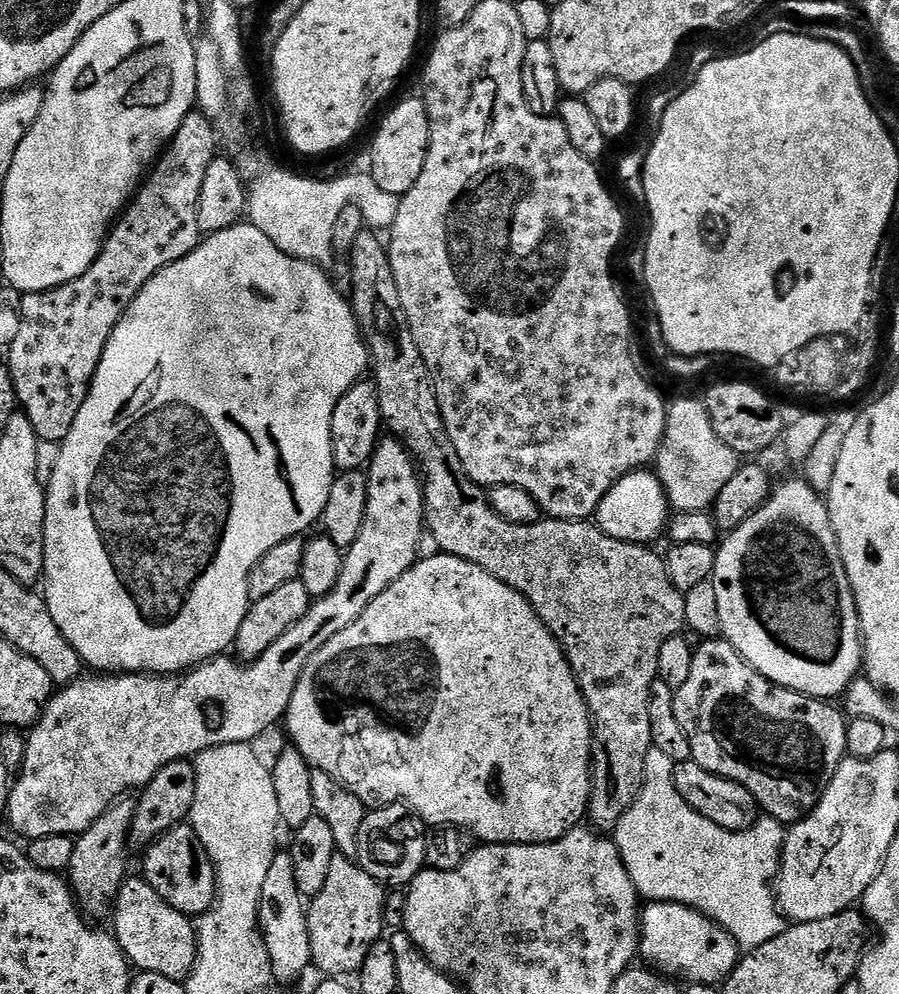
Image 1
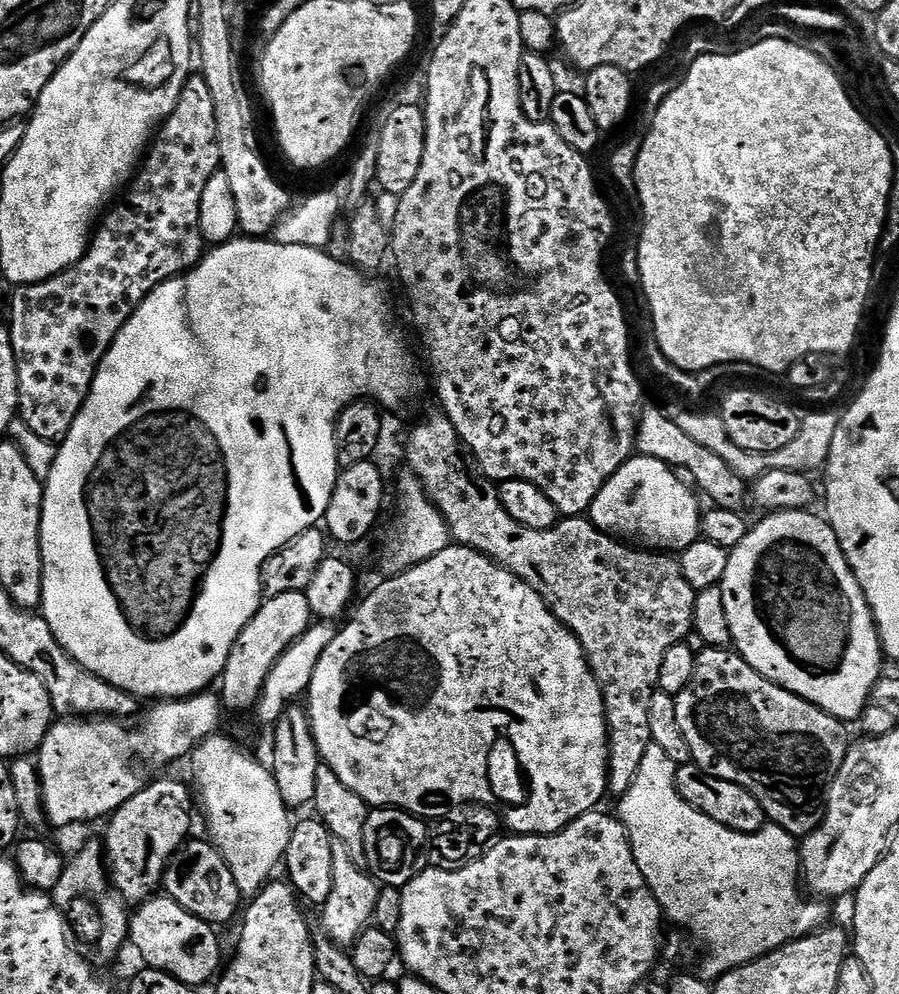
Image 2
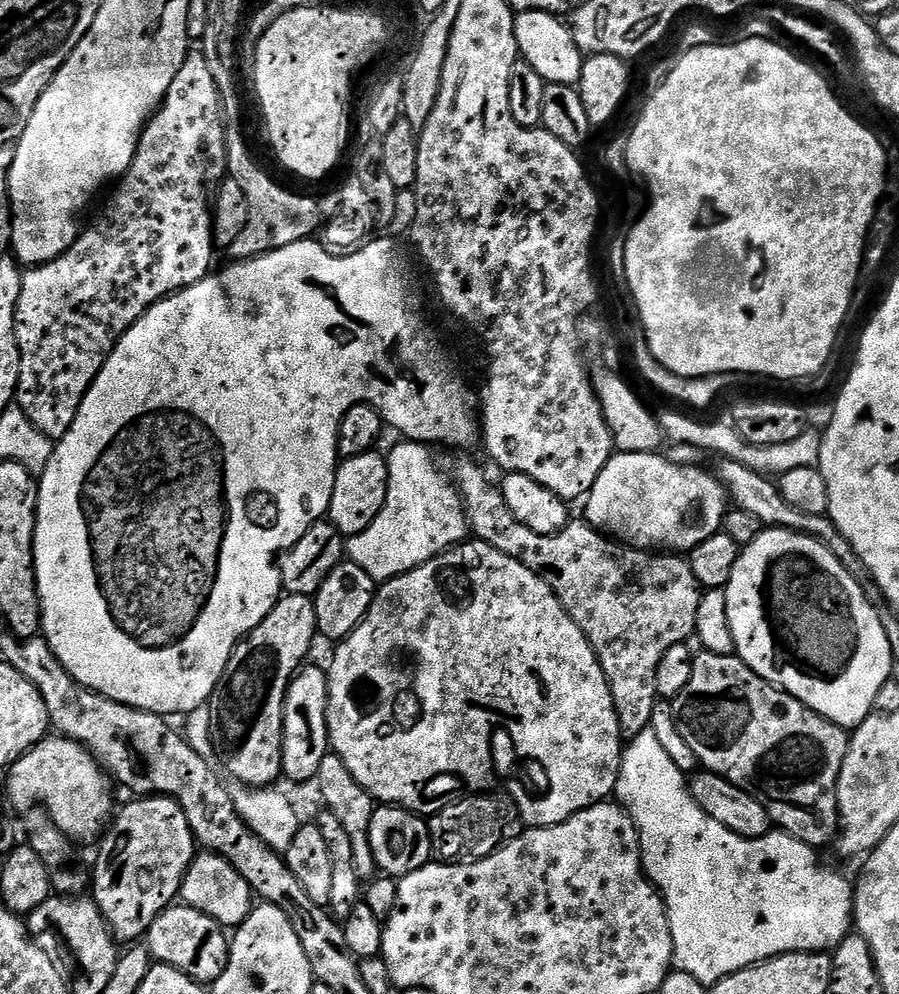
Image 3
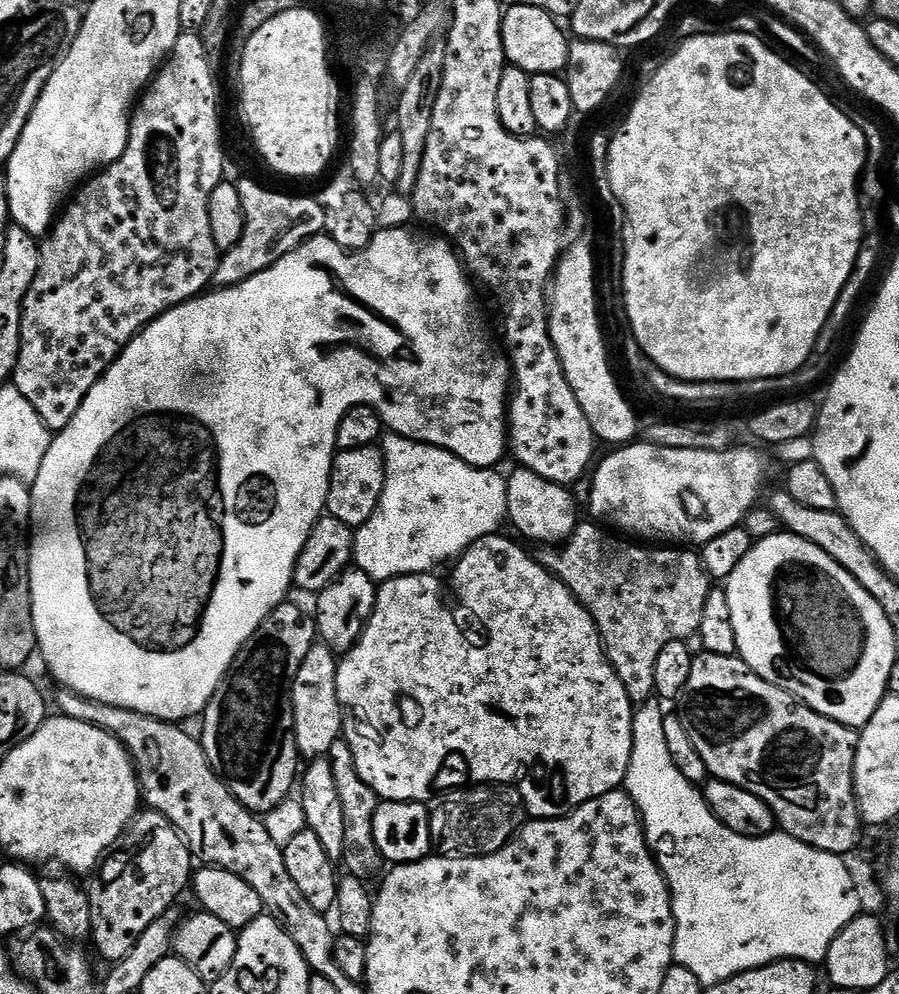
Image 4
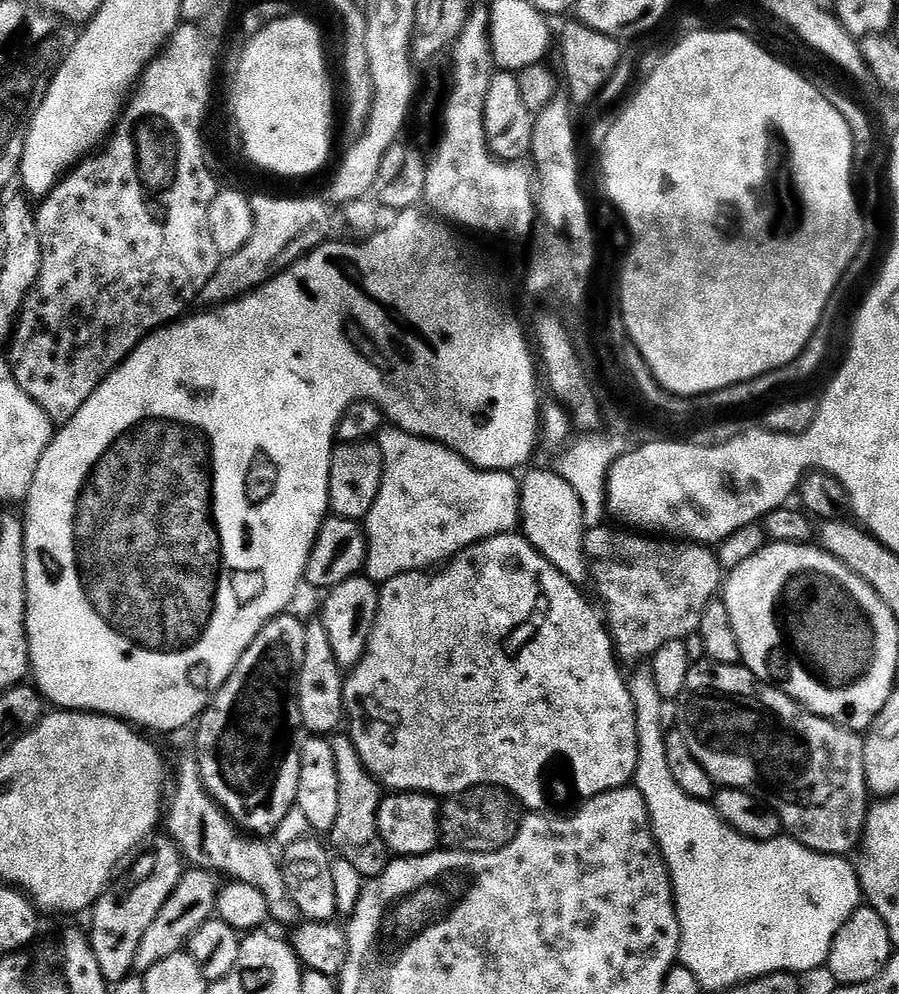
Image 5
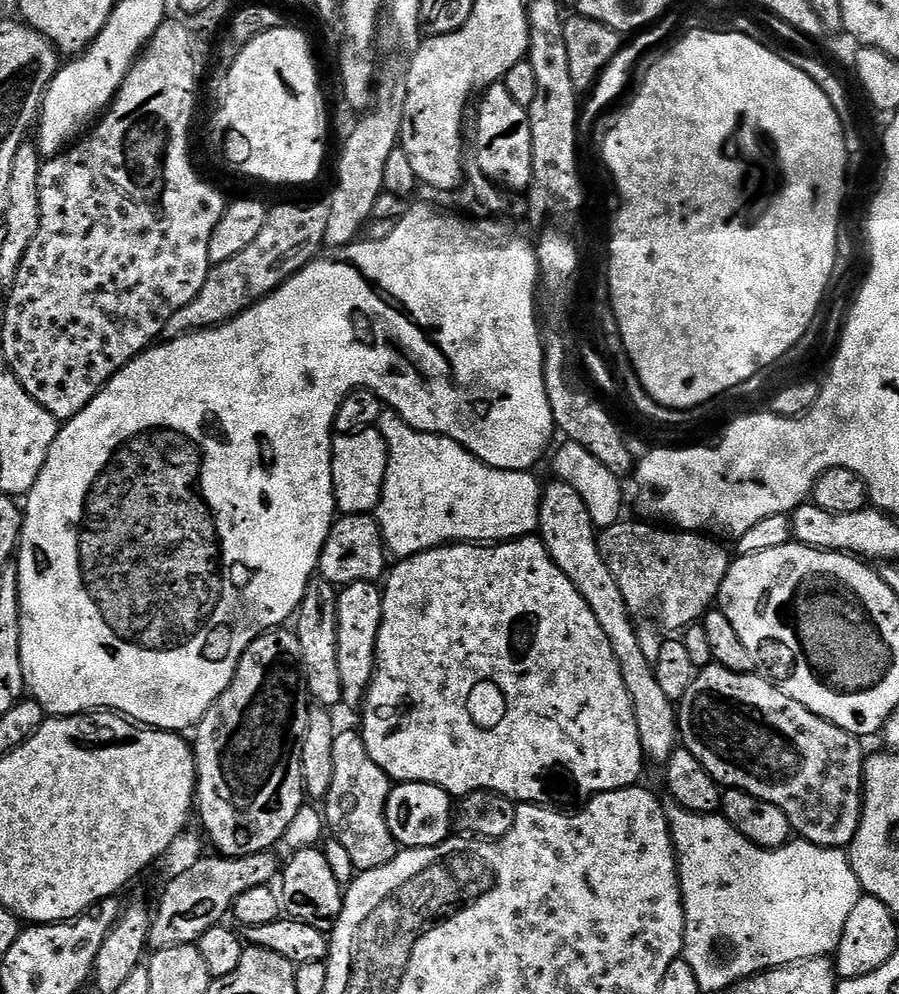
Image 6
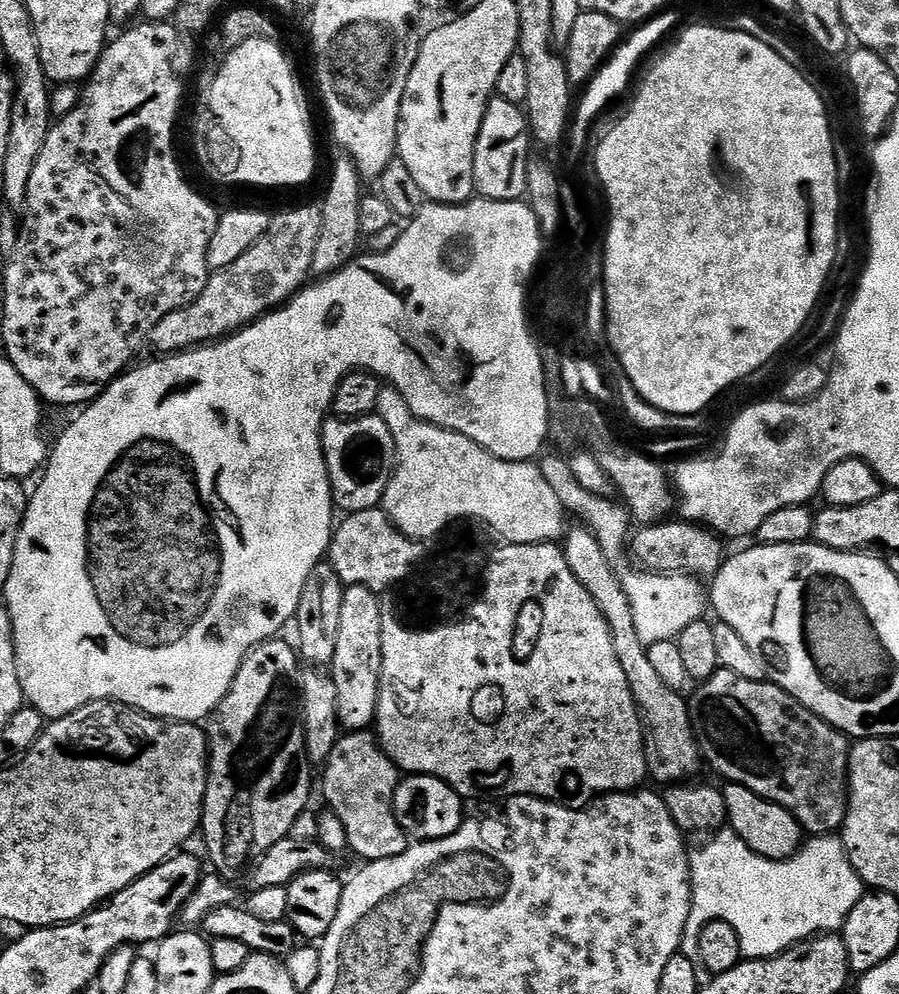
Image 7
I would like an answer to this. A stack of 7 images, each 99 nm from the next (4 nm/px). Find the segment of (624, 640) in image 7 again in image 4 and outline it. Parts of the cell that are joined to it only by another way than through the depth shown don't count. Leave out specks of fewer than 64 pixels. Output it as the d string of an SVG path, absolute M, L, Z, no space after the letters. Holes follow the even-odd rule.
M517 467L508 482L508 520L522 535L523 539L537 540L540 546L560 546L572 537L576 529L576 500L569 489L562 484L555 484L530 470Z

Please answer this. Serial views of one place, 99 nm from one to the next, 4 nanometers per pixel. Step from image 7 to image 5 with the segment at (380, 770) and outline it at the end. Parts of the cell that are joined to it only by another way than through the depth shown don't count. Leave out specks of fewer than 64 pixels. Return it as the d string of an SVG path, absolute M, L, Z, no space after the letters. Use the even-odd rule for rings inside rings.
M336 734L331 737L336 769L338 769L338 822L334 822L330 839L336 847L335 855L350 862L358 874L366 878L381 876L390 863L390 853L382 842L378 830L378 810L382 799L382 785L362 762L351 735Z

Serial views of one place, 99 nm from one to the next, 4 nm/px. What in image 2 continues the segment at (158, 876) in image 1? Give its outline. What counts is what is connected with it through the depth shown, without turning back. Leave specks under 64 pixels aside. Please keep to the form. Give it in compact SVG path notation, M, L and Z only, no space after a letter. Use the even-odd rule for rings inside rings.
M189 839L168 859L168 865L164 867L162 888L169 898L182 906L182 910L202 918L208 924L221 926L220 924L230 923L235 918L236 911L238 916L242 893L238 882L234 882L230 866L216 845L204 840Z

